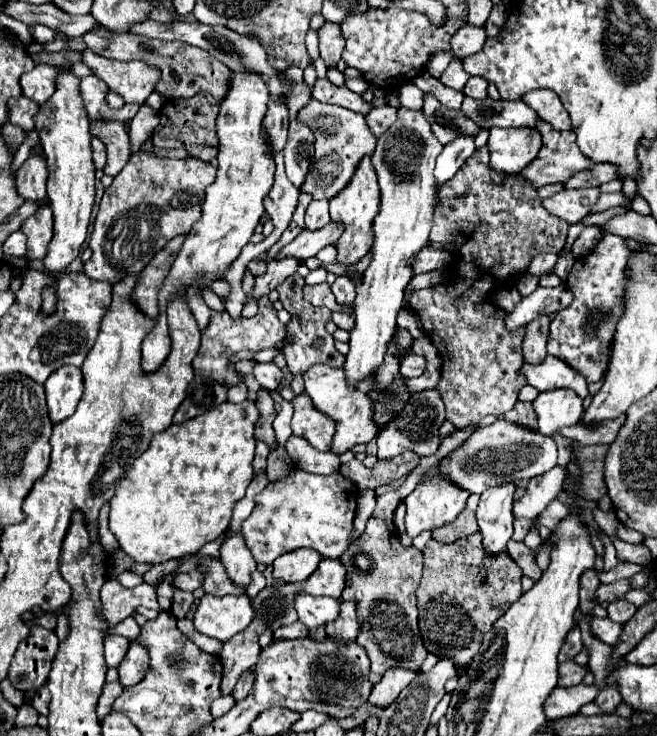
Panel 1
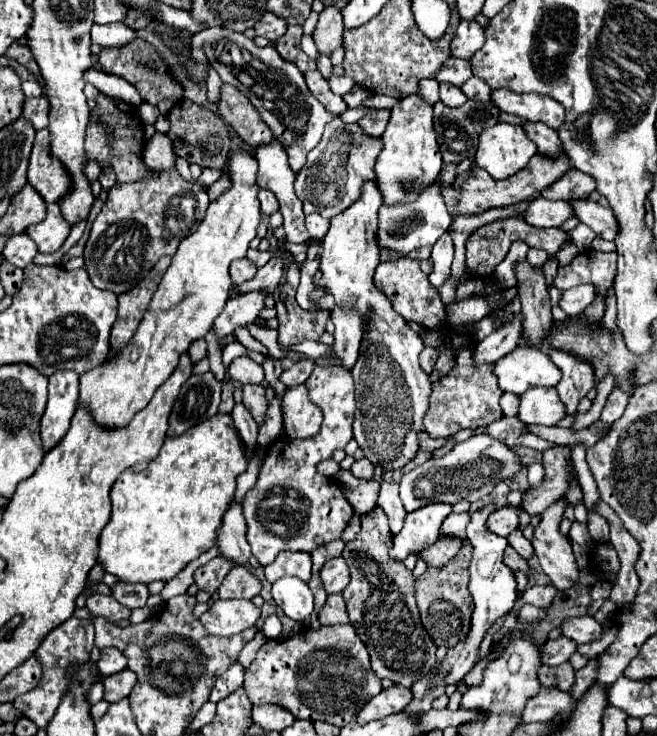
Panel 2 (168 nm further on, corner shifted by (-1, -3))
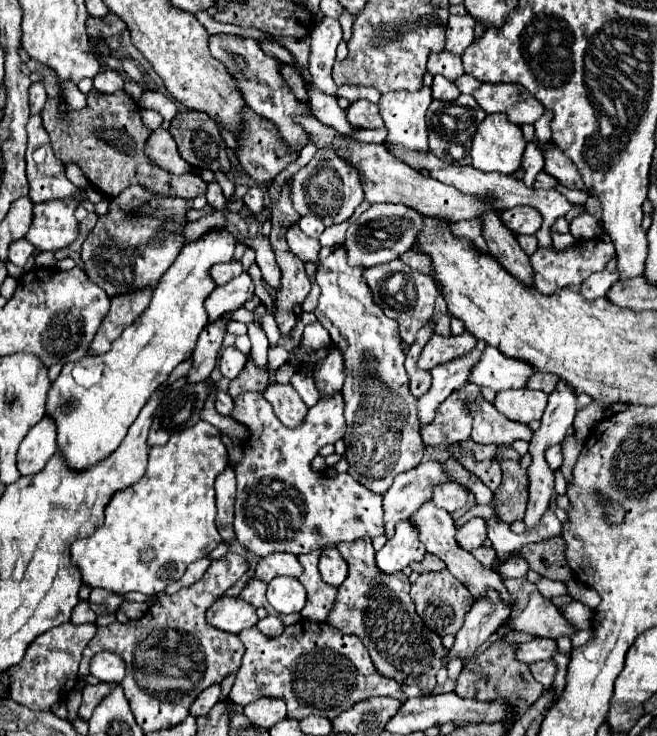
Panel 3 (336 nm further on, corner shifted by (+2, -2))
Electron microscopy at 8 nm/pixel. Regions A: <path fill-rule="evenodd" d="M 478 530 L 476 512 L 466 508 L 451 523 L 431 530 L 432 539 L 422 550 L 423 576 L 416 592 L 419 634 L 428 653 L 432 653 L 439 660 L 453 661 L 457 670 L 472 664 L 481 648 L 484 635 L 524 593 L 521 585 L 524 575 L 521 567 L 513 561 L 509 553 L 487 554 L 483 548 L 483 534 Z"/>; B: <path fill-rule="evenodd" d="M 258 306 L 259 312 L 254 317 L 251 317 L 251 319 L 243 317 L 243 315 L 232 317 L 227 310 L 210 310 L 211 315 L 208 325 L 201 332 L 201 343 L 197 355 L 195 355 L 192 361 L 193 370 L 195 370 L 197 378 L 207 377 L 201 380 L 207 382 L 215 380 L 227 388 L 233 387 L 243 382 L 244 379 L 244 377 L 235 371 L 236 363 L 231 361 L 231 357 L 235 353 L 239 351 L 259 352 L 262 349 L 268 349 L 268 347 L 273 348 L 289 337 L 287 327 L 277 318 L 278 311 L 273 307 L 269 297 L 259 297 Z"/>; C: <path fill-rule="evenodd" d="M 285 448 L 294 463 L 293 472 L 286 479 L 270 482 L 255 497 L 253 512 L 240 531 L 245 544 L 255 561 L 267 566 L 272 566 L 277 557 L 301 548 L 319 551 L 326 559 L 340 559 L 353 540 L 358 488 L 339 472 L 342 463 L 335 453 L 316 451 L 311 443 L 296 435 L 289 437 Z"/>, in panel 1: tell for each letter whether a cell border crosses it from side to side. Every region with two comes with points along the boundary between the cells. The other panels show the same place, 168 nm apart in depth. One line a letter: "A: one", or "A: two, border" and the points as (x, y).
A: two, border (477, 532), (456, 538), (450, 542), (432, 539)
B: one
C: two, border (295, 467), (323, 475), (338, 471)

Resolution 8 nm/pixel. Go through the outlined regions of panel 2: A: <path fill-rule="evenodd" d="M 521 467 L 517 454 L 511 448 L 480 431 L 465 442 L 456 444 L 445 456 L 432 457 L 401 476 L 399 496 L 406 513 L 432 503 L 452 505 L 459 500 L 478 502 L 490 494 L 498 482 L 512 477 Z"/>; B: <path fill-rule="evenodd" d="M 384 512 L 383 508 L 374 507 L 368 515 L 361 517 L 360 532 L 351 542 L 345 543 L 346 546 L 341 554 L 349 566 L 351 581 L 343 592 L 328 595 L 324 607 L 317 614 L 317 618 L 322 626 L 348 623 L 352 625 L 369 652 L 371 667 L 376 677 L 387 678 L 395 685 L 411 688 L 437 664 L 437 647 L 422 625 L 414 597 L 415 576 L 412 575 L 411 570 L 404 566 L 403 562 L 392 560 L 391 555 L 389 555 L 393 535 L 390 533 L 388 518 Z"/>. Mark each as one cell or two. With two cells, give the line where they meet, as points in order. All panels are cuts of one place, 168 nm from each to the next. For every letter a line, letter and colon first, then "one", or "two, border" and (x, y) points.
A: one
B: two, border (341, 592), (346, 607), (349, 622)

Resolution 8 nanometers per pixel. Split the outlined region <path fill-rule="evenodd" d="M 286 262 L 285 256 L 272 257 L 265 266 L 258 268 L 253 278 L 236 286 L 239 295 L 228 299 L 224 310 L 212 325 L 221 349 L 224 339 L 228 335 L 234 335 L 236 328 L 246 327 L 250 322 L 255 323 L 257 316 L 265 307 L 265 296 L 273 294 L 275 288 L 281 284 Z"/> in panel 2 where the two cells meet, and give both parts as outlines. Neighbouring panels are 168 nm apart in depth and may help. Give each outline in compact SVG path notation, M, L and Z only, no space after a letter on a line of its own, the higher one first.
M285 256L270 258L265 266L258 268L258 271L253 275L253 278L236 286L236 292L241 295L260 290L267 294L273 294L275 288L281 284L286 262L287 258Z
M260 290L241 294L230 298L224 306L222 313L213 322L212 328L218 338L220 348L228 335L234 335L236 328L246 327L250 322L255 323L257 316L265 307L264 299L267 293Z

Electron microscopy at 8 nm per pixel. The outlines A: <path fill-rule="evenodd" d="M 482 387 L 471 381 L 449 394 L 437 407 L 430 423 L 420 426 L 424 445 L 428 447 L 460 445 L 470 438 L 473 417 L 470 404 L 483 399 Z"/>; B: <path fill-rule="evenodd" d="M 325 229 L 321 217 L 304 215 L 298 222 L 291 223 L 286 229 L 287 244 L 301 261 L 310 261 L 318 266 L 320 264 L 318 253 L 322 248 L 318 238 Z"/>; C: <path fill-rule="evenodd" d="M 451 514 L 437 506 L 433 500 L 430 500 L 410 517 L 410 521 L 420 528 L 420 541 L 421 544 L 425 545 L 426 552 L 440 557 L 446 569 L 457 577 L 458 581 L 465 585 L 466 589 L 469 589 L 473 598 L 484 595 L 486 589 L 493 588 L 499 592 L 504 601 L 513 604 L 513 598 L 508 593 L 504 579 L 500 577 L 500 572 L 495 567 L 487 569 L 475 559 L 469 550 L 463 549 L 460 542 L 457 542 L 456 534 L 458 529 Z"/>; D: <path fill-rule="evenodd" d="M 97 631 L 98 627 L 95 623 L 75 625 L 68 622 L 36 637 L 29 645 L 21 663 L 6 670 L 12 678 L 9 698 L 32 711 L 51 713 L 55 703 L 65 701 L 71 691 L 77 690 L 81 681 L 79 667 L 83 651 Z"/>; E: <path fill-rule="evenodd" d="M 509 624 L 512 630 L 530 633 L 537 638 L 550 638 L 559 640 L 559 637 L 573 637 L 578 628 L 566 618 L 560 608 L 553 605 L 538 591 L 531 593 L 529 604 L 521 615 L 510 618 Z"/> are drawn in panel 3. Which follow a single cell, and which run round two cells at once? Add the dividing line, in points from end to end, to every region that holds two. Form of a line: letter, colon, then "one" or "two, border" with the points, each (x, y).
A: one
B: two, border (298, 222), (298, 227), (307, 236), (317, 239)
C: one
D: one
E: one

